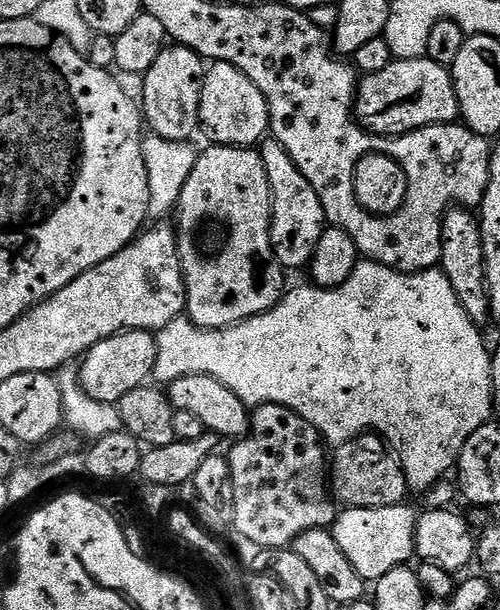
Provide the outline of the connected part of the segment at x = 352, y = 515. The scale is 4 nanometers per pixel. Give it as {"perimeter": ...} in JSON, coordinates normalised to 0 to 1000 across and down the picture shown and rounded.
{"perimeter":[[[804,828],[800,831],[768,831],[766,834],[718,834],[694,831],[676,836],[666,852],[664,872],[670,893],[686,900],[686,913],[702,920],[710,939],[734,952],[766,948],[782,933],[808,930],[828,915],[830,867],[834,866],[836,833]]]}

